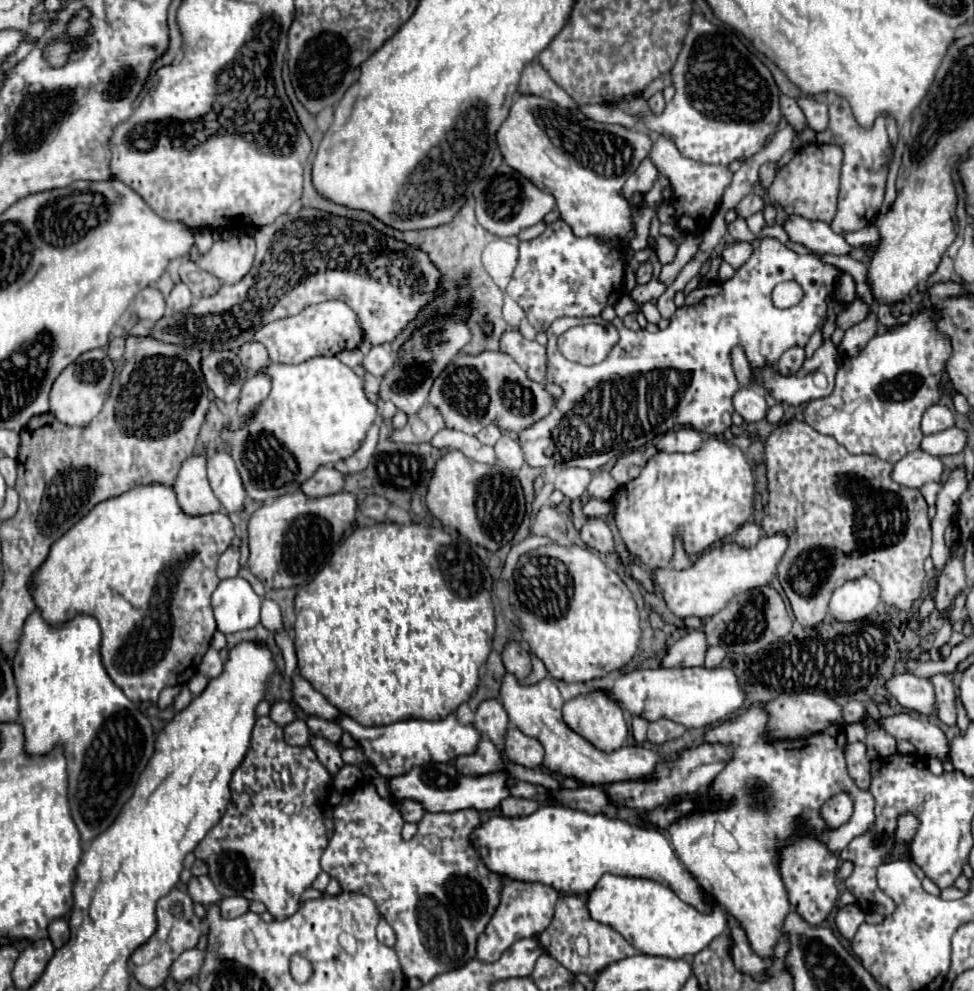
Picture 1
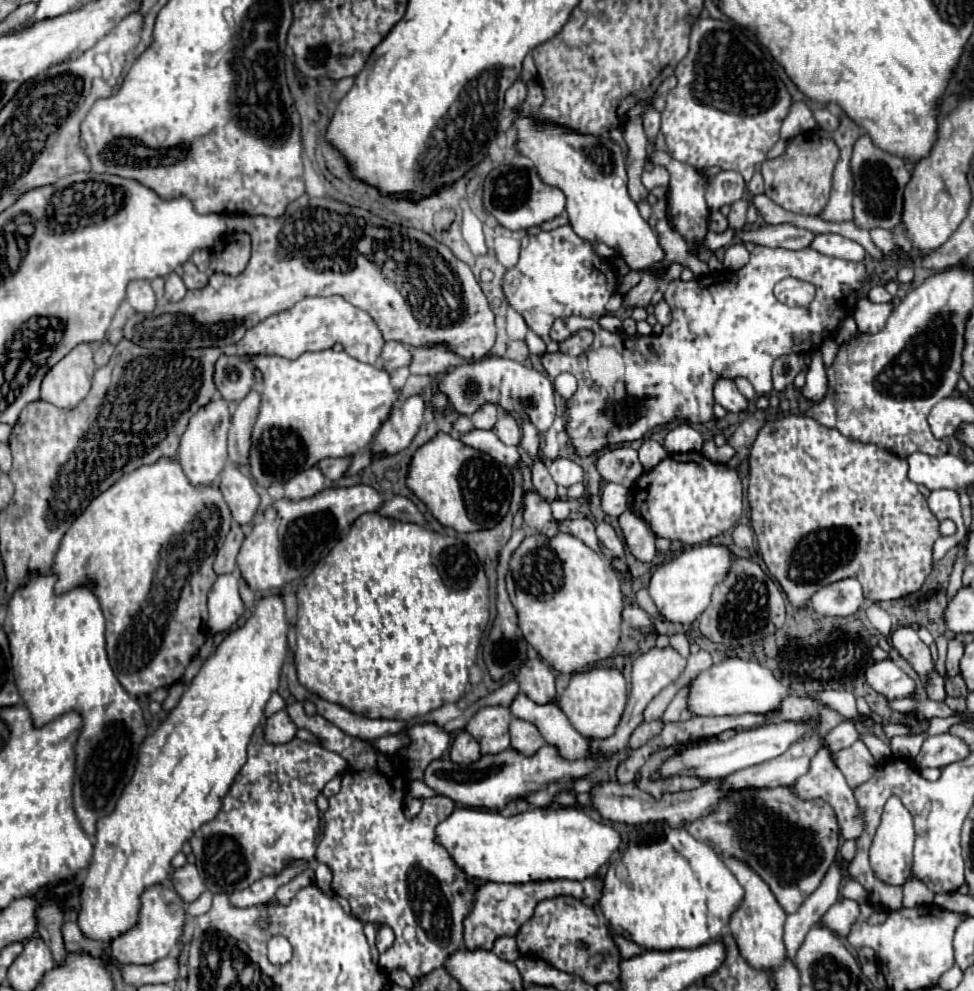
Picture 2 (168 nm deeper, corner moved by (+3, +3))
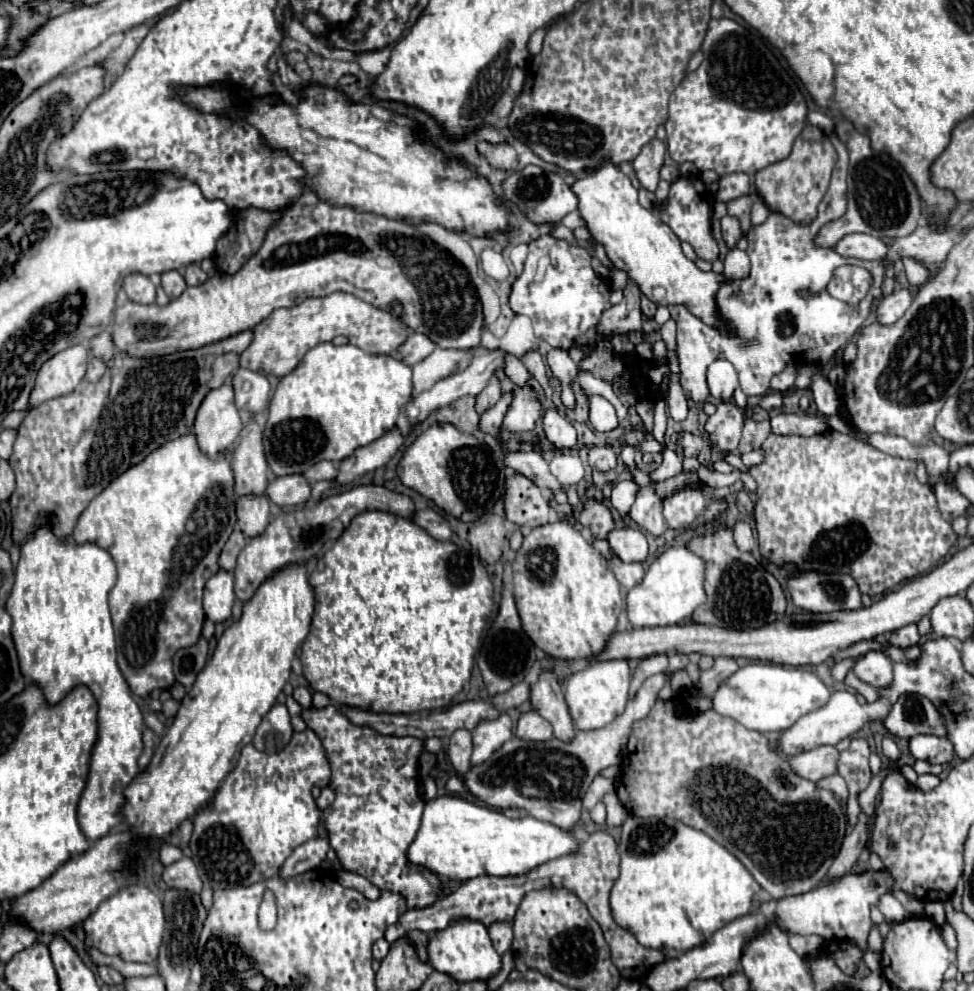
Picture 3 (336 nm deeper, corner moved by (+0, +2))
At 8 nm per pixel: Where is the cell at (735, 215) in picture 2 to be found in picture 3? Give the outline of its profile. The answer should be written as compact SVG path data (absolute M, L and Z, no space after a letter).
M729 214L725 218L721 218L721 228L723 228L723 238L725 238L725 242L727 242L729 248L733 248L739 242L739 238L743 236L739 220L733 218L733 216L729 216Z

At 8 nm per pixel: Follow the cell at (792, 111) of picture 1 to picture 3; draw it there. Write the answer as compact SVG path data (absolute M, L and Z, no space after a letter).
M811 110L807 114L807 124L821 128L825 134L833 134L833 120L827 114L823 114L823 112L813 112Z

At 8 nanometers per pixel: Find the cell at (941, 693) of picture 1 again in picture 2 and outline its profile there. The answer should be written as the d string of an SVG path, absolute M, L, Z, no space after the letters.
M898 627L892 633L892 645L900 651L904 659L912 663L912 667L918 671L920 679L926 681L928 673L934 671L934 661L928 651L928 647L920 641L916 631L912 627Z

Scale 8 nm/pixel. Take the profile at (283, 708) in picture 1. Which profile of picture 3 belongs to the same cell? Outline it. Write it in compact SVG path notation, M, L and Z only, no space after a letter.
M333 704L321 710L307 708L301 718L321 738L333 770L329 786L335 790L335 802L325 808L323 820L341 866L365 876L379 890L401 894L409 910L433 906L443 896L443 882L431 870L407 858L425 808L413 776L423 742L413 736L381 736L371 728L353 726Z

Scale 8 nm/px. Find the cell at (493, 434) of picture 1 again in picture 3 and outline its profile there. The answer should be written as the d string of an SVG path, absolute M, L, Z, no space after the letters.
M493 376L491 382L487 384L487 388L477 396L477 402L475 402L475 412L477 414L483 414L485 410L489 410L491 406L495 406L501 398L501 388L499 388L499 380Z

